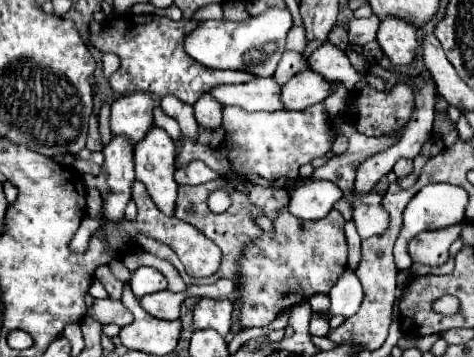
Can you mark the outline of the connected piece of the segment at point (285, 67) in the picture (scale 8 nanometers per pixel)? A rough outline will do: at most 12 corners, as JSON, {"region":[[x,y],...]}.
{"region":[[285,51],[273,79],[284,85],[307,71],[309,63],[299,53]]}

